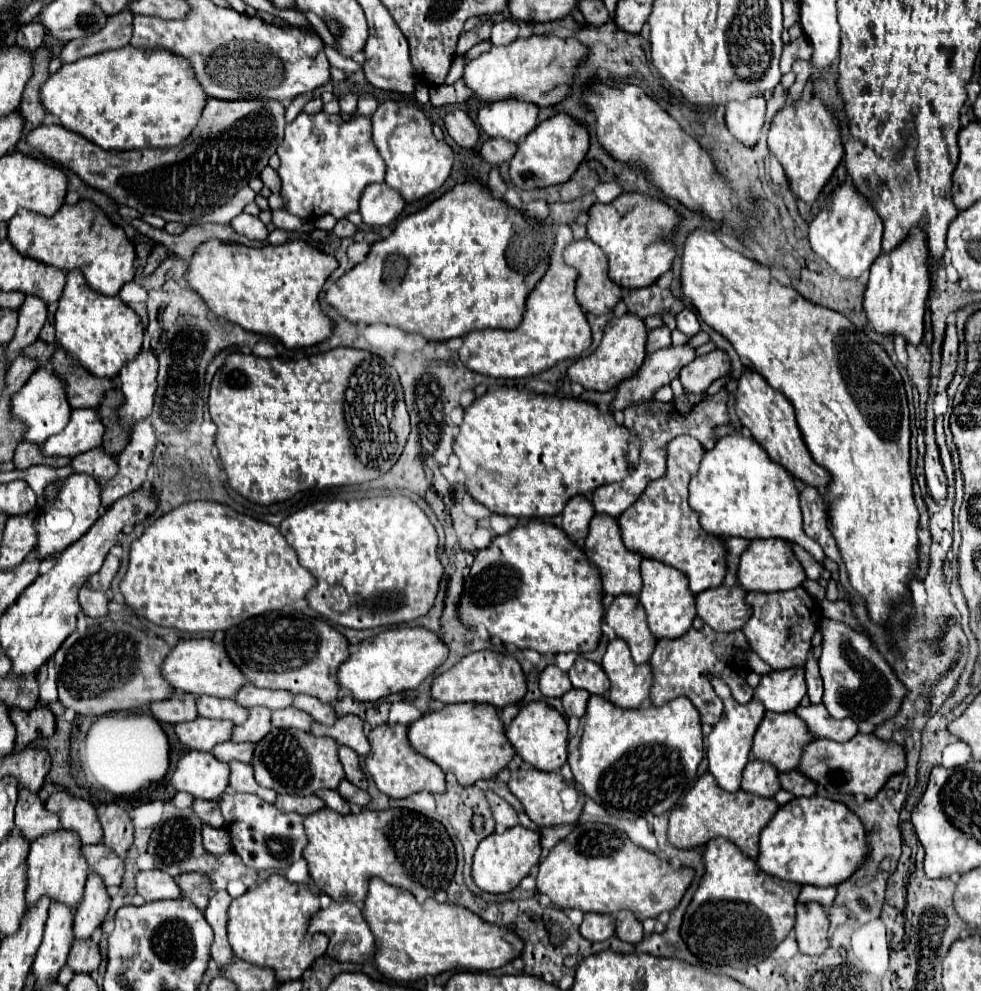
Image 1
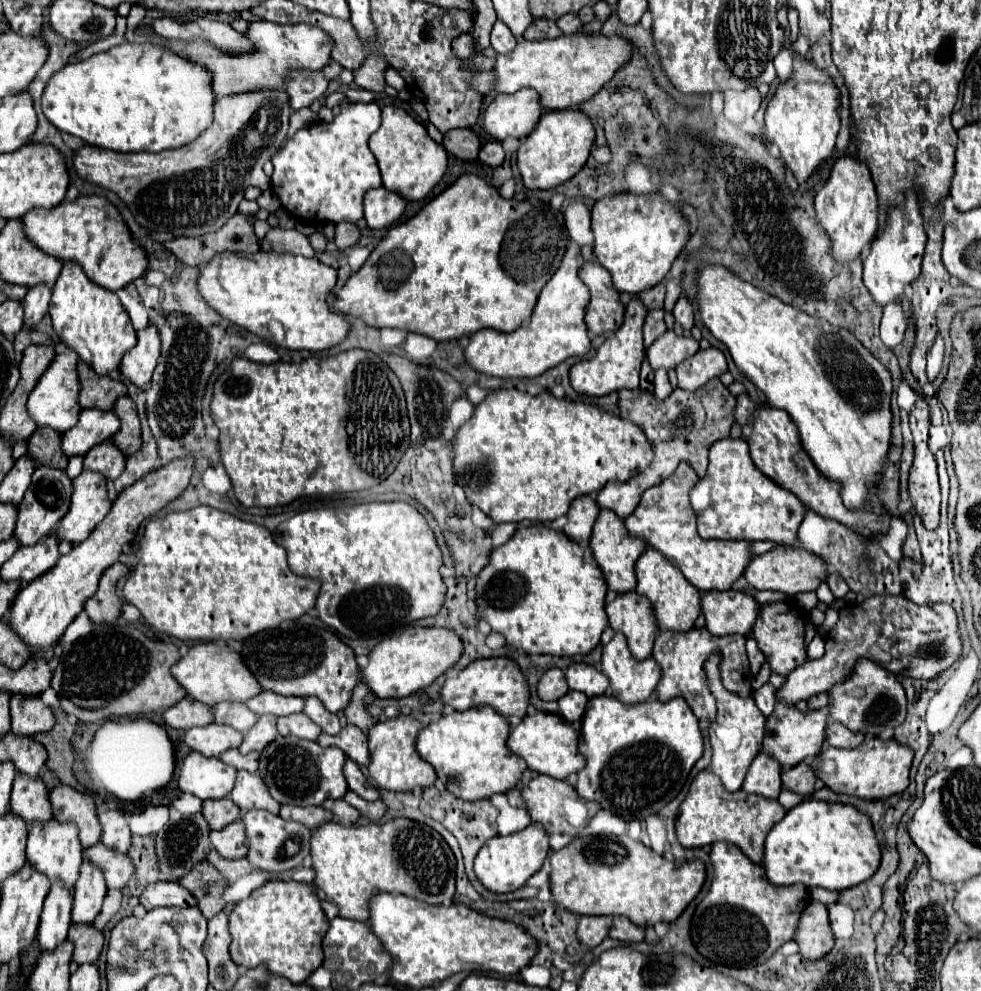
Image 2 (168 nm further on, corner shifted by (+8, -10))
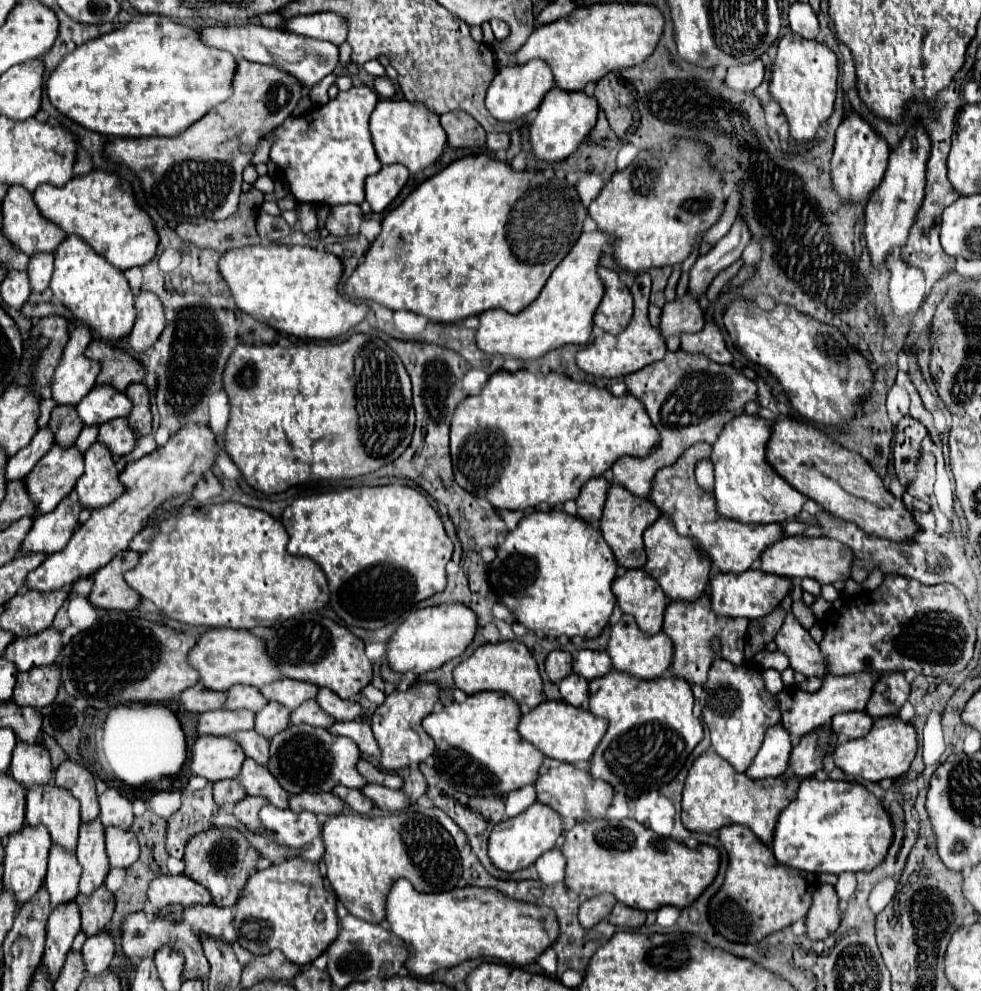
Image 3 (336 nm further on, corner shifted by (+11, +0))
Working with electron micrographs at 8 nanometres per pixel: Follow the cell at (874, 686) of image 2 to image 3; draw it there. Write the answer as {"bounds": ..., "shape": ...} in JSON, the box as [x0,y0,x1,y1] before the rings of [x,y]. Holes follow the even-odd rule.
{"bounds":[865,672,911,718],"shape":[[[901,672],[881,674],[865,710],[873,718],[897,716],[901,706],[907,702],[909,692],[911,692],[911,684],[905,680],[905,676]]]}

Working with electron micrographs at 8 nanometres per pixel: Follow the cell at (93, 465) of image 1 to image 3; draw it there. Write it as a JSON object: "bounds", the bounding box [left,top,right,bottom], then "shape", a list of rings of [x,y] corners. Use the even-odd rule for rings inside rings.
{"bounds":[99,418,137,460],"shape":[[[115,418],[113,422],[105,422],[105,426],[99,426],[99,442],[105,444],[117,460],[133,450],[137,434],[133,434],[127,418]]]}

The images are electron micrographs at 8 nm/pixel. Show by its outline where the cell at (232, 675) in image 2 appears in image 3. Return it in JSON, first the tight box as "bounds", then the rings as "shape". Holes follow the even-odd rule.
{"bounds":[189,628,281,690],"shape":[[[213,628],[201,634],[195,648],[189,652],[191,666],[199,672],[201,682],[209,690],[229,690],[235,684],[249,684],[249,686],[265,686],[281,678],[269,656],[265,654],[265,642],[251,632],[239,632],[233,628]]]}

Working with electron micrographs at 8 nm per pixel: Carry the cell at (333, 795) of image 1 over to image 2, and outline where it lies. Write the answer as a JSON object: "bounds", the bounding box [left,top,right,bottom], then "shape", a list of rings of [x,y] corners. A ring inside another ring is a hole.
{"bounds":[322,798,360,824],"shape":[[[328,798],[328,800],[324,800],[322,806],[324,806],[328,812],[332,812],[336,820],[346,822],[346,824],[354,824],[354,822],[360,818],[358,810],[352,808],[350,804],[344,804],[344,800],[332,800],[332,798]]]}

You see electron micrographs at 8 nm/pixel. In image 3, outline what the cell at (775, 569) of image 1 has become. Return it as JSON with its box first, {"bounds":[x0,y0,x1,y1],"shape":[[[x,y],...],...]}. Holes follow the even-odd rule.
{"bounds":[761,536,853,584],"shape":[[[785,536],[779,542],[771,544],[761,554],[761,570],[777,576],[789,576],[789,578],[813,578],[821,584],[833,584],[837,580],[847,582],[851,578],[851,566],[853,566],[853,550],[849,546],[843,546],[837,540],[831,538],[807,538],[807,536]]]}

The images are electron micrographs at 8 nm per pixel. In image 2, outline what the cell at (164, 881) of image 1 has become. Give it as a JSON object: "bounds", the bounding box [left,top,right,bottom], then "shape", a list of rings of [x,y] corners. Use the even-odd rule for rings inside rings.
{"bounds":[140,882,196,910],"shape":[[[156,882],[156,884],[148,884],[148,888],[144,888],[144,892],[140,896],[140,904],[146,910],[158,908],[158,906],[188,908],[188,906],[194,906],[196,900],[178,882]]]}

